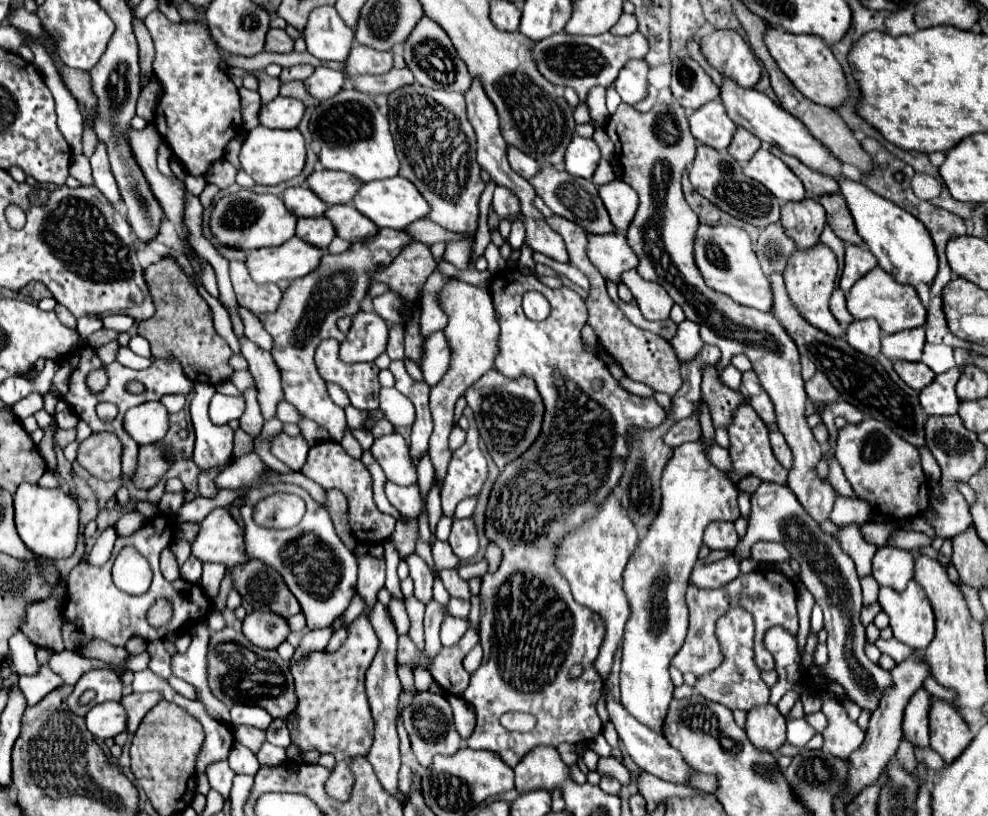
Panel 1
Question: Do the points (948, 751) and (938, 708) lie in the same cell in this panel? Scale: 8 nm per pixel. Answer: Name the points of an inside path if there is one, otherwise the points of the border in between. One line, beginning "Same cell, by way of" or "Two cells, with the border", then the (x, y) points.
Same cell, by way of (950, 746)

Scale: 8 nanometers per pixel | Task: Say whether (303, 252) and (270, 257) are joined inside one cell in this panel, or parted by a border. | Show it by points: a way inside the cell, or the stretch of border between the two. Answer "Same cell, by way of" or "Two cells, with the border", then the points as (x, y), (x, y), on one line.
Same cell, by way of (303, 254)

